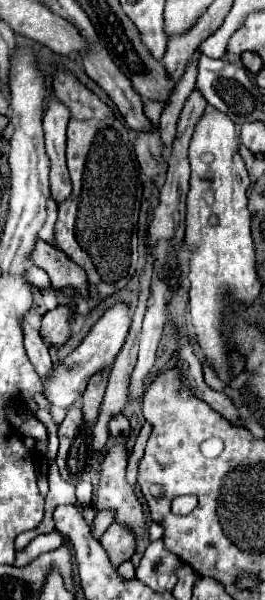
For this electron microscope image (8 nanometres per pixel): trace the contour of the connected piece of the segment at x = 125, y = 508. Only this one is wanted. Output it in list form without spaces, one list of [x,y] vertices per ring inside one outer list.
[[[123,444],[111,446],[111,450],[101,462],[101,478],[99,488],[95,492],[95,508],[97,510],[113,508],[117,512],[115,520],[129,526],[135,532],[135,536],[141,538],[147,524],[141,504],[137,502],[135,490],[125,480],[125,468],[127,468],[125,446]]]

